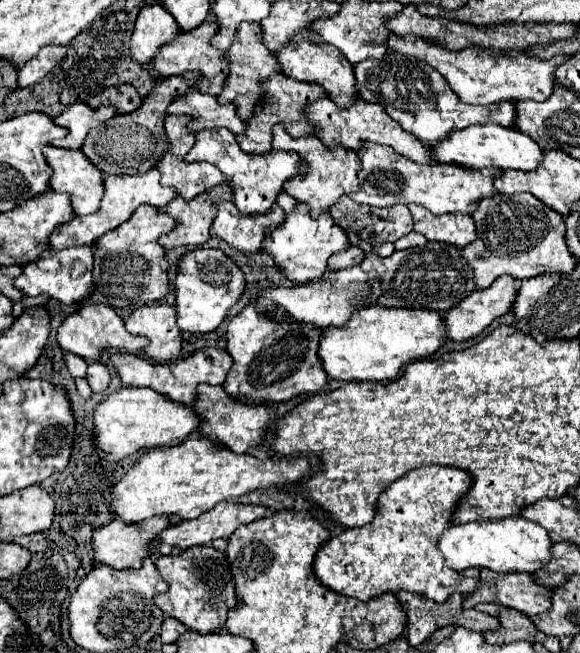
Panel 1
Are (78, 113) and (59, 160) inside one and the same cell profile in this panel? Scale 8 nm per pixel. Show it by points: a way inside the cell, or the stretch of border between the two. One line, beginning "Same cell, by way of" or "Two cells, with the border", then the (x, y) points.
Two cells, with the border (52, 143), (53, 146), (58, 146), (64, 149), (81, 150)

